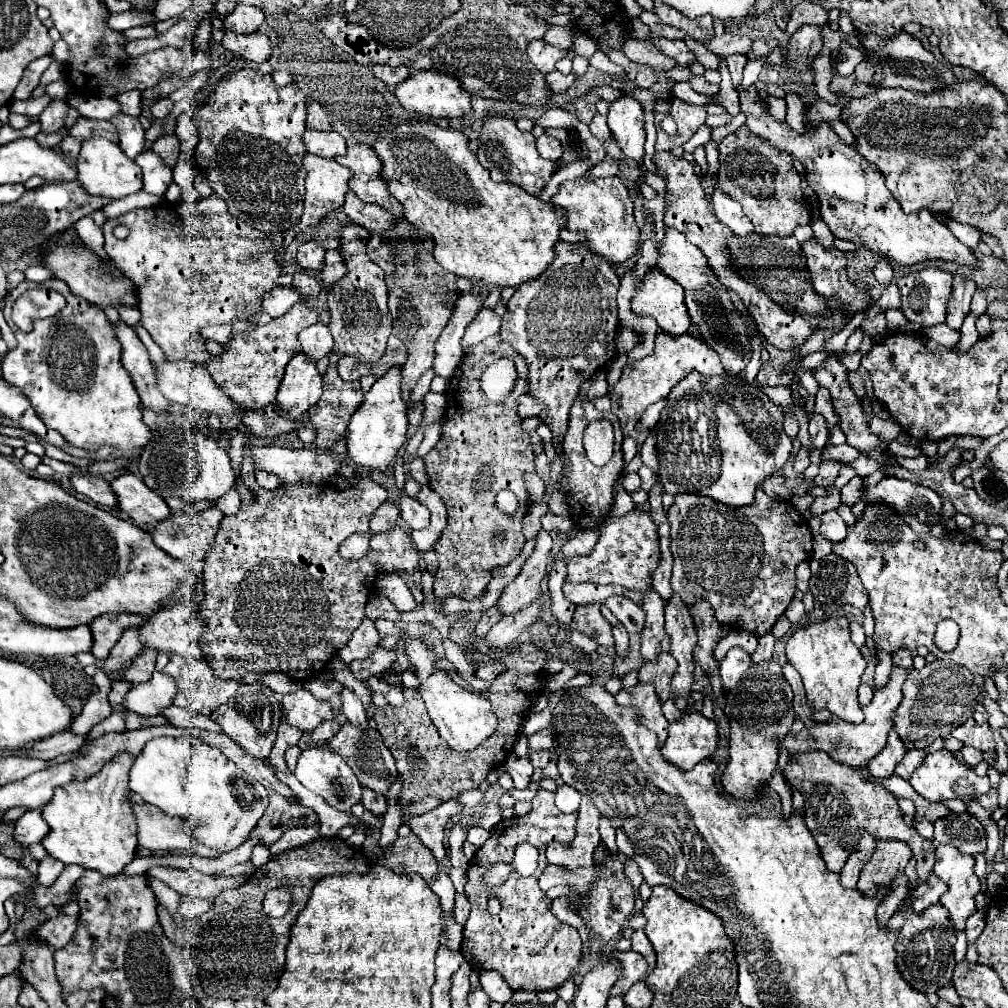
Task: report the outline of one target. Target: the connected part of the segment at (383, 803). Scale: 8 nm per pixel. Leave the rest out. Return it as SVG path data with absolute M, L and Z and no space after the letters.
M363 786L363 806L367 808L367 810L371 810L375 816L383 816L385 814L385 810L387 810L387 798L385 796L381 796L381 794L377 794L377 792L373 792L371 788L367 788L367 786Z

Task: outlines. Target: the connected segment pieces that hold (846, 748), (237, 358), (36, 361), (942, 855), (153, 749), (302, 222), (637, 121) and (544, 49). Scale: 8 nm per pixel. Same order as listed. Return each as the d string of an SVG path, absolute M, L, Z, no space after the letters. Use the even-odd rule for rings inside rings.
M893 668L887 686L877 688L873 700L867 706L863 706L865 720L861 724L851 724L851 722L839 720L837 716L833 716L825 724L819 724L819 726L813 726L813 728L805 728L805 730L801 730L797 734L787 734L783 738L783 742L781 742L781 748L787 748L791 754L805 752L805 750L825 750L833 760L845 762L845 764L849 764L853 768L867 766L871 756L881 752L881 748L883 748L883 744L887 740L887 734L893 728L893 716L895 716L895 710L899 708L899 704L903 700L901 686L903 686L907 674L909 674L907 668Z
M297 302L283 316L273 318L267 326L257 326L251 332L233 332L231 340L227 342L227 350L221 356L215 356L207 364L207 370L213 376L215 384L243 410L263 410L267 406L273 406L285 374L285 366L297 354L297 334L315 322L317 312Z
M55 278L41 284L21 282L7 294L3 312L17 338L17 348L5 354L1 362L3 378L23 388L23 394L29 398L43 424L61 432L61 436L77 448L89 450L113 444L117 448L117 458L137 458L141 446L149 442L149 428L141 420L139 394L121 364L121 344L105 312L91 308L87 300L71 296L67 286ZM29 288L53 288L65 296L67 306L55 320L35 322L31 332L21 332L11 320L11 308Z
M951 844L937 846L933 872L949 886L941 896L941 904L949 910L957 930L965 928L965 920L975 912L975 894L981 890L981 880L975 874L975 858L963 854Z
M167 736L147 742L131 768L129 788L167 816L195 824L193 834L199 842L221 852L243 844L267 806L263 784L245 776L219 748L205 744L197 736Z
M305 154L303 156L303 166L307 170L307 178L305 178L305 208L303 208L303 216L297 220L295 226L291 226L285 234L283 240L285 244L291 244L299 232L303 232L307 226L317 224L323 216L327 216L329 212L341 208L343 204L343 196L347 194L349 186L347 180L351 178L351 170L343 168L341 164L337 164L333 158L319 158L315 154Z
M621 92L621 96L609 104L607 122L625 158L639 162L643 156L643 144L645 144L641 104L631 94Z
M533 40L527 46L527 54L529 54L531 62L545 74L555 70L555 48L553 46L545 46L545 42L541 42L541 40Z

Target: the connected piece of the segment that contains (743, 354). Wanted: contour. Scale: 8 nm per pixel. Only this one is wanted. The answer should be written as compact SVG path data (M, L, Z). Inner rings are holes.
M665 228L665 238L659 246L657 268L685 288L685 306L689 310L689 316L701 338L721 356L723 368L727 368L727 372L731 374L743 372L743 368L751 360L749 332L745 332L745 324L737 314L737 308L729 300L725 286L711 272L703 252L699 252L699 248L689 244L681 232L675 232L673 228Z

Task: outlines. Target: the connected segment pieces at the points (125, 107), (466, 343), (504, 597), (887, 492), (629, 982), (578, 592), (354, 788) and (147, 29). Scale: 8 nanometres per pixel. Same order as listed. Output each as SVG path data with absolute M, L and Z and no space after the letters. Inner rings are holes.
M127 90L115 96L115 100L121 104L121 112L139 116L141 114L141 92L139 90Z
M481 308L477 318L467 326L467 332L463 336L463 348L465 352L475 344L475 342L481 342L485 340L487 336L493 336L497 334L501 328L501 316L497 316L491 308Z
M541 530L537 534L537 546L535 546L533 554L527 558L519 576L509 586L505 586L505 590L497 602L497 606L501 608L503 614L517 612L519 608L525 608L539 596L539 586L547 574L545 570L551 560L551 546L553 544L551 544L549 532Z
M885 476L879 484L869 486L863 500L891 504L917 534L927 534L935 524L943 522L941 498L935 490L895 476Z
M627 950L627 952L613 952L613 958L617 958L623 964L623 974L611 988L611 996L623 996L635 982L643 980L647 974L647 962L639 952Z
M565 584L563 586L563 594L569 602L577 604L577 606L585 606L585 604L593 604L593 602L603 602L609 594L623 594L627 588L623 586L601 586L601 584Z
M313 746L313 748L303 750L293 774L305 788L323 796L337 810L349 812L349 808L361 800L361 786L353 774L353 770L345 764L345 760L341 760L339 754L331 752L325 746Z
M141 26L141 28L129 28L129 30L123 30L123 36L133 40L133 38L153 38L155 34L155 28L153 26Z

